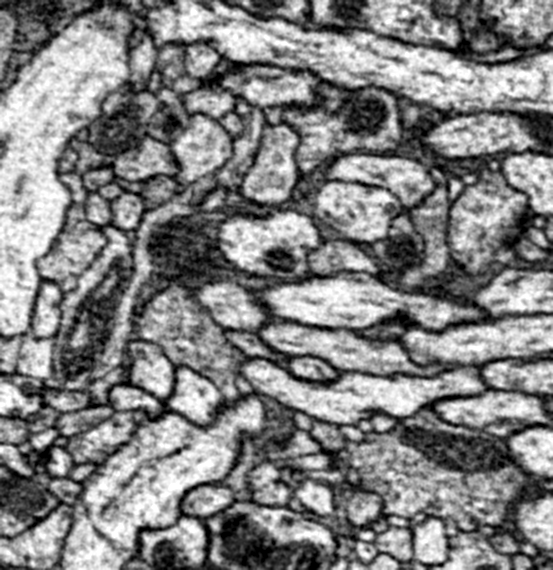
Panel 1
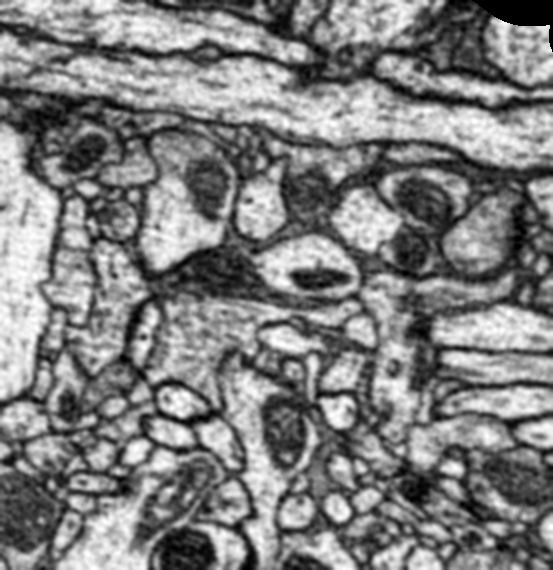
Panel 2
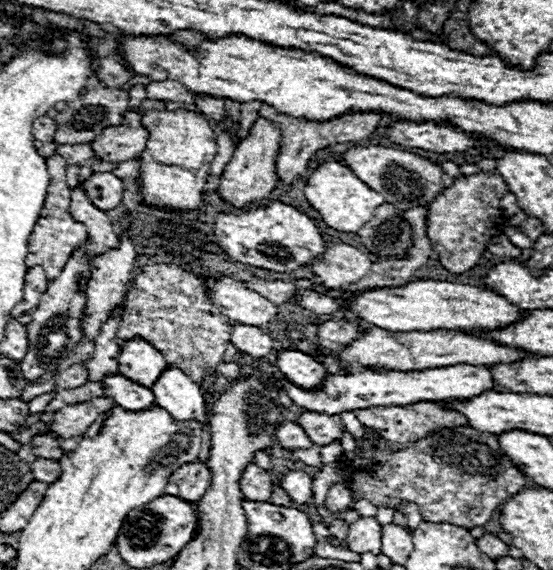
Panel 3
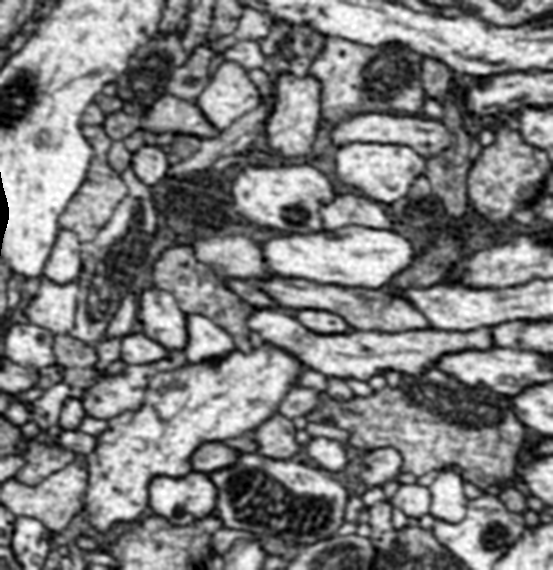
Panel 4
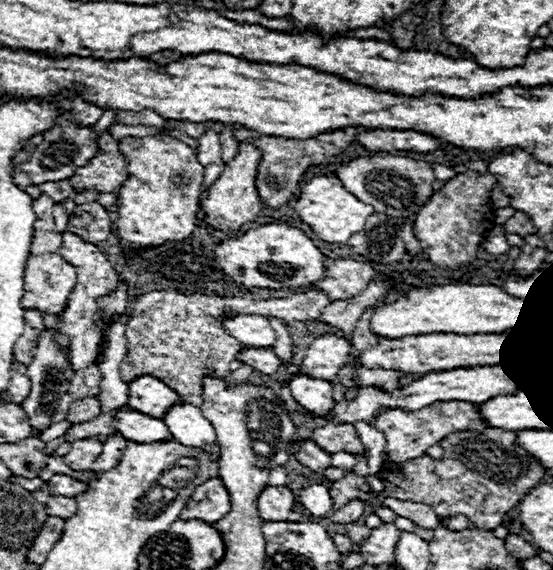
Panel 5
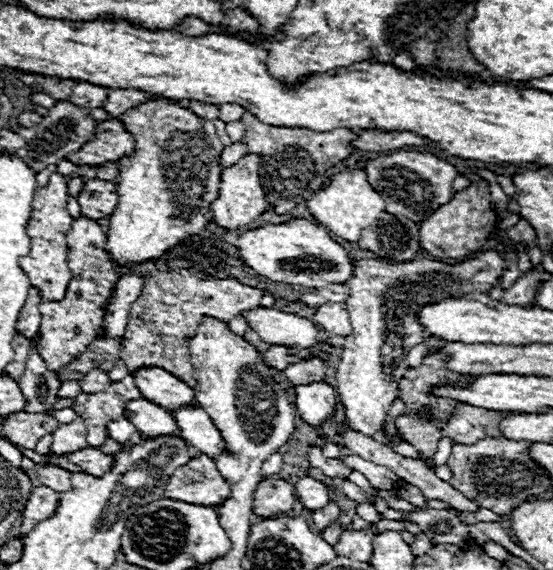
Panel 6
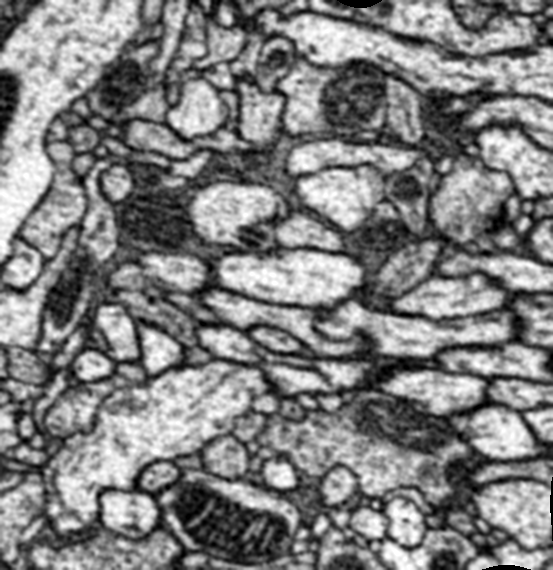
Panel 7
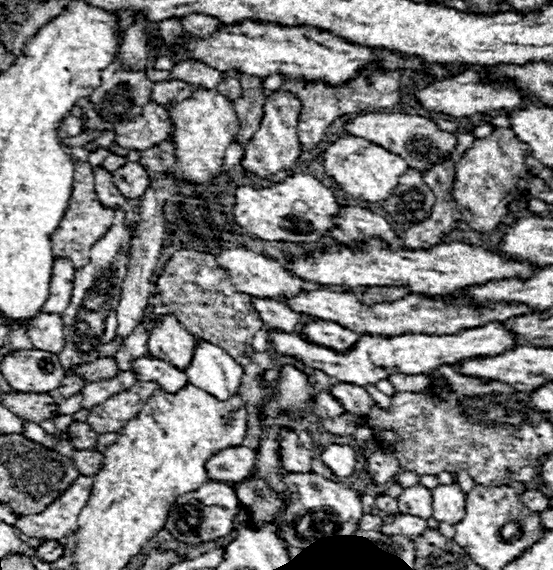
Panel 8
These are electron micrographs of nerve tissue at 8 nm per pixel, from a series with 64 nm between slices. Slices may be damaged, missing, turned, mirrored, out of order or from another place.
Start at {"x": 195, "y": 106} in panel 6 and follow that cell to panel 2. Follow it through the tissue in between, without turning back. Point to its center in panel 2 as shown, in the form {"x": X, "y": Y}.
{"x": 229, "y": 133}

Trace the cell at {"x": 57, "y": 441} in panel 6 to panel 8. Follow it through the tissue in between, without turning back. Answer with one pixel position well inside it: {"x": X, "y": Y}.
{"x": 123, "y": 407}

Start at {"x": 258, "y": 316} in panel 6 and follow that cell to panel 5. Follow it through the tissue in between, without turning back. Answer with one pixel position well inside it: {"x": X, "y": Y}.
{"x": 251, "y": 330}

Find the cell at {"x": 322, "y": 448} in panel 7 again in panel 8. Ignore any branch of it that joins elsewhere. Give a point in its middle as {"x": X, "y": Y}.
{"x": 494, "y": 433}

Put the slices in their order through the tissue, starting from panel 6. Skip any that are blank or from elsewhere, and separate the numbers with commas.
6, 2, 5, 3, 8, 1, 4, 7

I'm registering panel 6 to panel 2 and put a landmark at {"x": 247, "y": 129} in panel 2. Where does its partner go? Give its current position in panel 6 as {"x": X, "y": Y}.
{"x": 230, "y": 108}

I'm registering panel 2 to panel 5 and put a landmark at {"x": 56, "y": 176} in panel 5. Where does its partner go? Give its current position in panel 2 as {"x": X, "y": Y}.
{"x": 89, "y": 170}

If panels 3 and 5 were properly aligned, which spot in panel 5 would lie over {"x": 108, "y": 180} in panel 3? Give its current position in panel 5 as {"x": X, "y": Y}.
{"x": 96, "y": 209}

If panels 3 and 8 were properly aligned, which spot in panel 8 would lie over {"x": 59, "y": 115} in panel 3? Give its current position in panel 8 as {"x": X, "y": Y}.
{"x": 76, "y": 110}

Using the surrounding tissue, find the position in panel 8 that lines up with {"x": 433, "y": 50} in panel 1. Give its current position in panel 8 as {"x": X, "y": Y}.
{"x": 433, "y": 4}

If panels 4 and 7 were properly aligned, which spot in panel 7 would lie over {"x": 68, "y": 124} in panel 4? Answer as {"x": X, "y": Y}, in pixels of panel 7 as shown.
{"x": 32, "y": 142}

